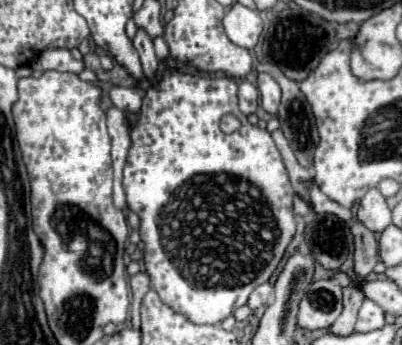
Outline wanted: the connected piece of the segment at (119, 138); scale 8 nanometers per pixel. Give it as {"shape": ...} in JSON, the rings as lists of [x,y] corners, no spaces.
{"shape":[[[116,107],[108,109],[108,133],[112,137],[112,165],[114,165],[114,201],[122,209],[126,207],[126,195],[122,189],[122,167],[128,157],[128,149],[132,145],[130,131],[126,127],[124,113]]]}

